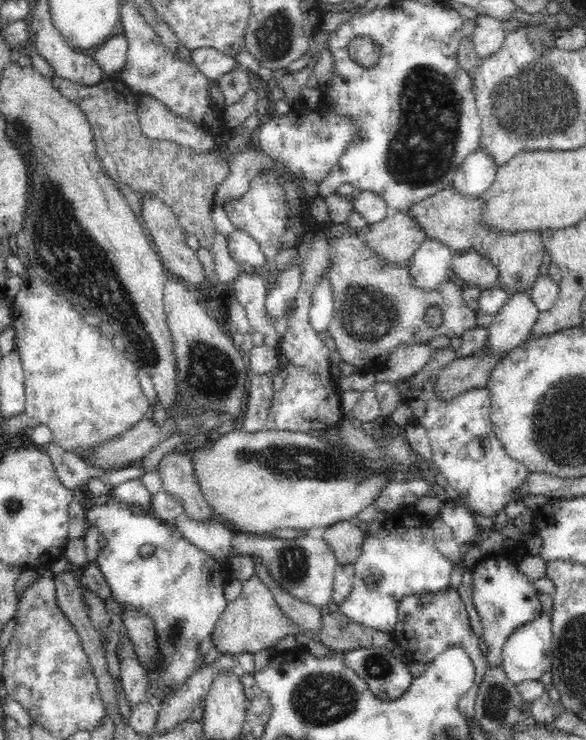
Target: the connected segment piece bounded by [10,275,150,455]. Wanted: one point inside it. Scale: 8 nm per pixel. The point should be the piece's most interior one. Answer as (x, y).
(86, 391)

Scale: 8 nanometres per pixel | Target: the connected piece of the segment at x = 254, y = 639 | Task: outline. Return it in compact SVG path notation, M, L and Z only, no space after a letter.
M256 571L243 582L240 596L232 602L227 602L218 622L211 631L211 644L218 647L218 654L230 653L237 657L245 652L256 654L264 649L273 648L276 642L287 634L303 632L292 618L288 618L275 601L273 592L258 577Z

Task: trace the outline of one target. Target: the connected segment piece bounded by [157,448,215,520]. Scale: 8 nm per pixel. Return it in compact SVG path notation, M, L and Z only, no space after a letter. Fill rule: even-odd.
M180 448L166 452L157 465L162 489L182 504L188 518L210 520L214 512L204 499L197 484L193 460Z

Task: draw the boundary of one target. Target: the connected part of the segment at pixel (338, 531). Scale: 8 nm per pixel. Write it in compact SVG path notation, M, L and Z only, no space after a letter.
M356 520L340 521L328 526L323 539L330 545L339 564L354 564L362 552L364 531Z

